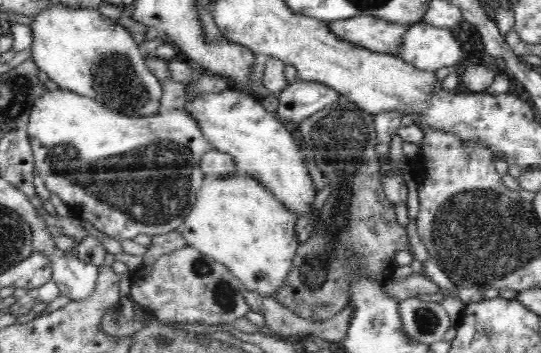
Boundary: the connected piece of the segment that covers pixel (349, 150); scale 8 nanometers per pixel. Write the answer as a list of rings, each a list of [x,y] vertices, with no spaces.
[[[336,97],[336,100],[321,111],[311,115],[298,125],[307,147],[313,151],[317,167],[322,175],[329,179],[331,195],[319,211],[314,223],[313,235],[300,245],[293,257],[293,269],[286,281],[274,291],[272,298],[290,309],[299,319],[312,324],[321,323],[336,316],[352,299],[352,284],[359,277],[371,279],[374,283],[387,283],[394,275],[397,265],[394,255],[399,251],[410,251],[406,227],[397,222],[394,205],[387,200],[379,181],[380,161],[376,154],[376,131],[374,116],[364,113],[360,107],[347,98]]]

